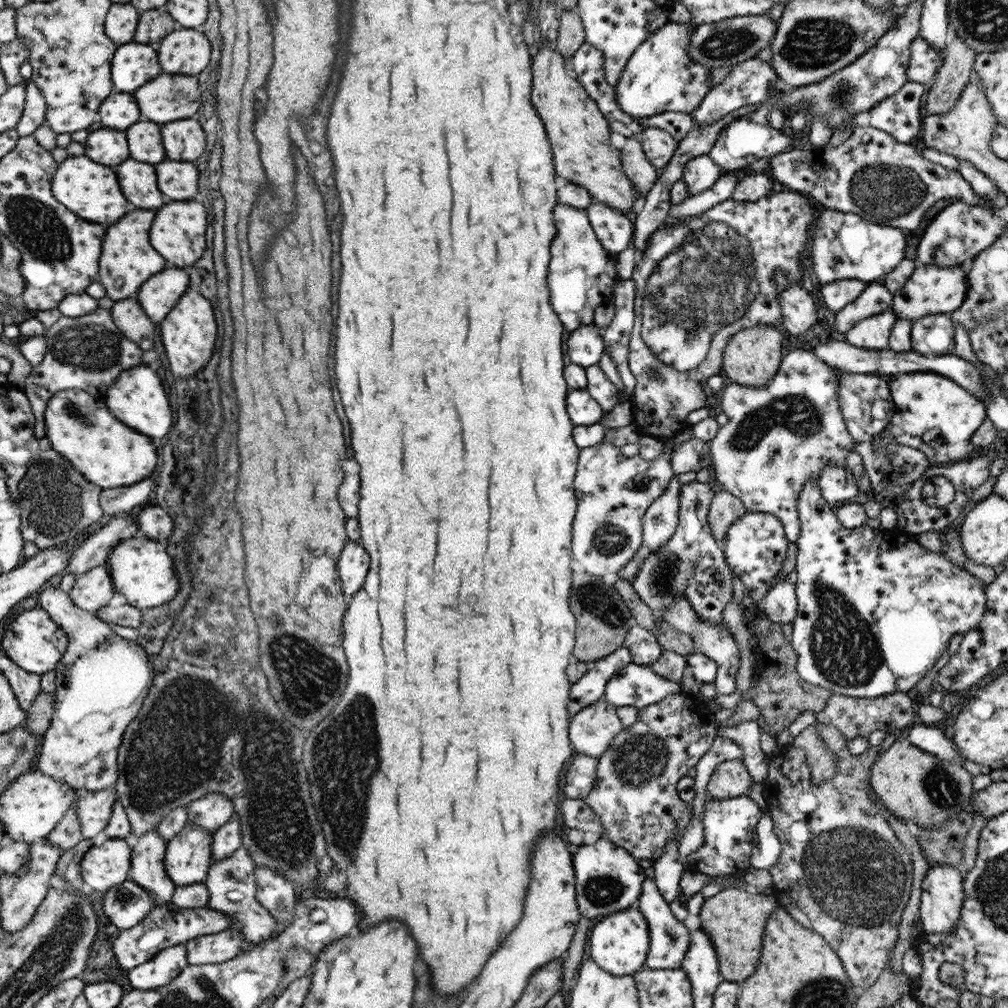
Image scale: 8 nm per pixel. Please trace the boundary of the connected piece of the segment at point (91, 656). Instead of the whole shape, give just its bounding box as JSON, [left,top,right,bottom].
[34,581,154,791]

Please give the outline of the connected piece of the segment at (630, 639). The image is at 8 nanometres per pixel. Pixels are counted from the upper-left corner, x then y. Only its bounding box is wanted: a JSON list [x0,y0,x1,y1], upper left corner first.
[624,624,664,667]

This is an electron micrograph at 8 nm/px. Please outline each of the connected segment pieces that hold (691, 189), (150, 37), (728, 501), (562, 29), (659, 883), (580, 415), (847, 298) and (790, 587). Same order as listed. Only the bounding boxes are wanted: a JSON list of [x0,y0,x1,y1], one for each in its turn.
[[682,154,725,196],[136,7,179,44],[707,491,747,540],[556,10,586,61],[653,834,685,904],[568,389,606,426],[819,279,867,313],[762,575,798,624]]

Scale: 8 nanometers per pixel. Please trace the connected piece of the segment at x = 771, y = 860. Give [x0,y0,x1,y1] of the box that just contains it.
[751,811,781,870]

